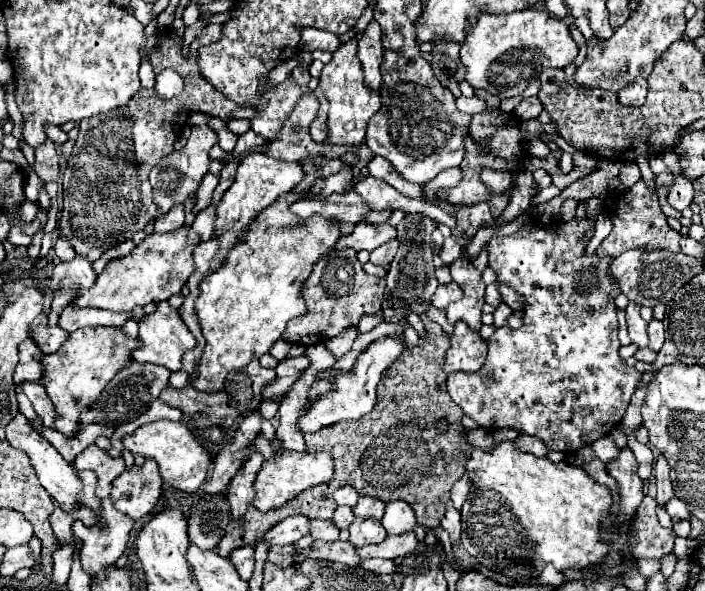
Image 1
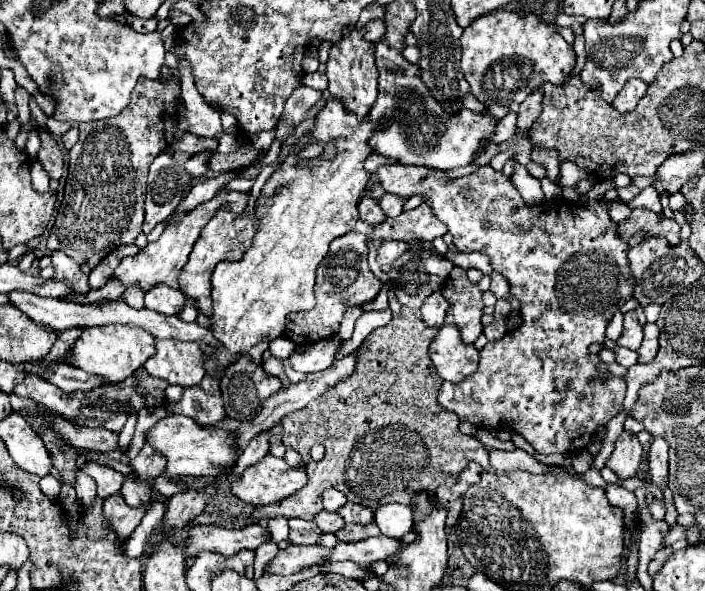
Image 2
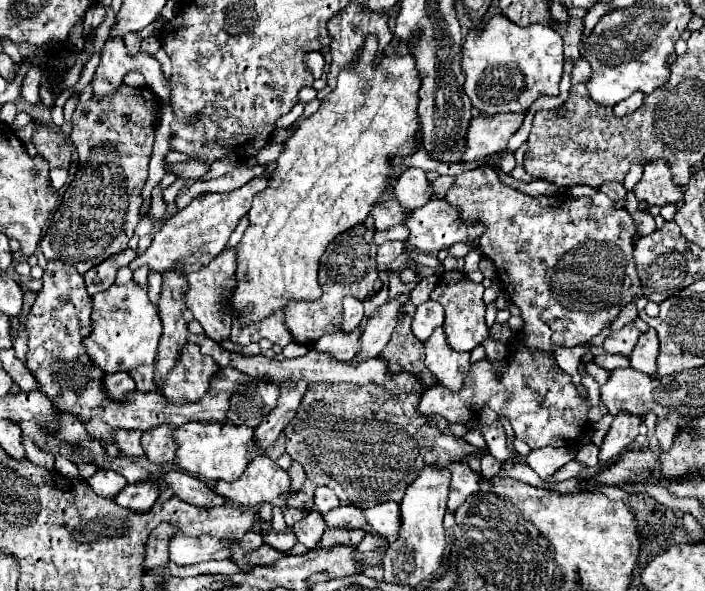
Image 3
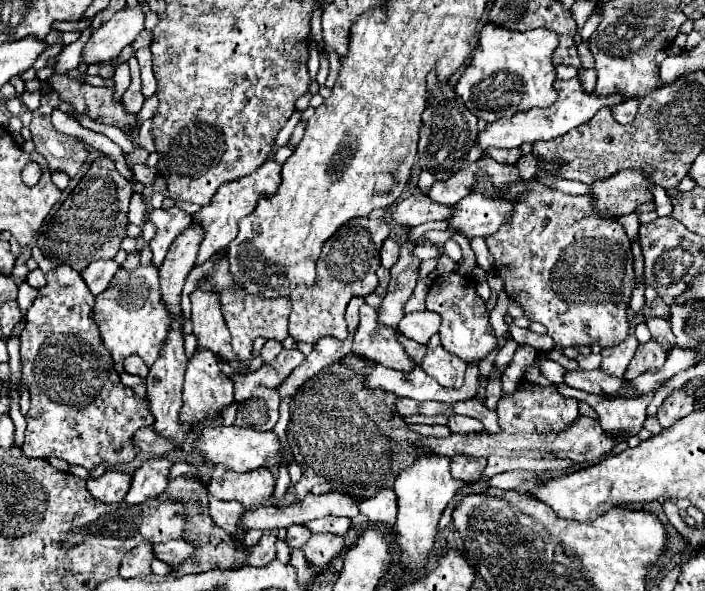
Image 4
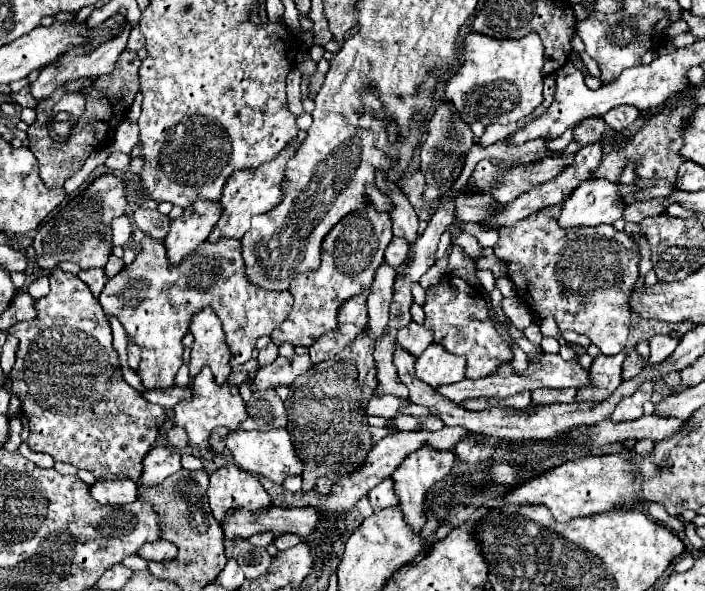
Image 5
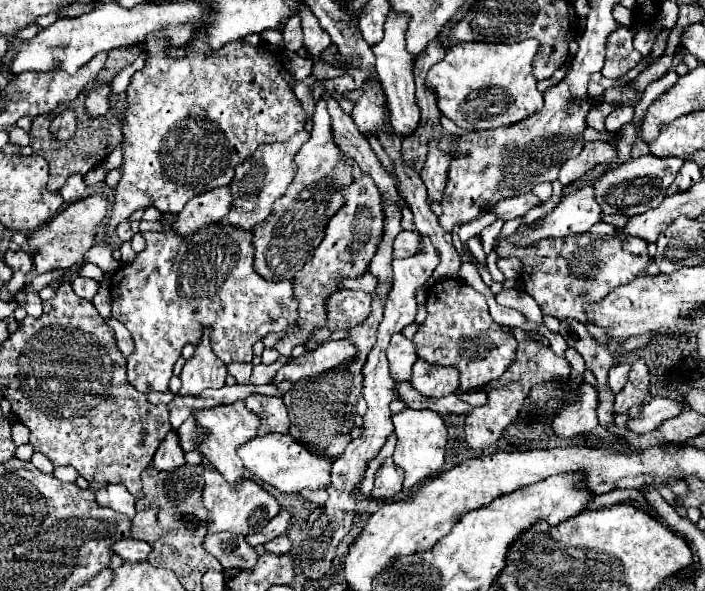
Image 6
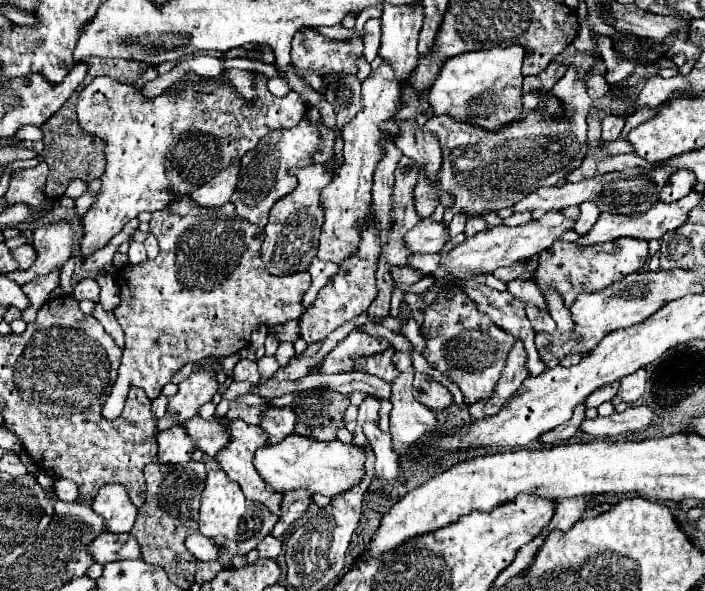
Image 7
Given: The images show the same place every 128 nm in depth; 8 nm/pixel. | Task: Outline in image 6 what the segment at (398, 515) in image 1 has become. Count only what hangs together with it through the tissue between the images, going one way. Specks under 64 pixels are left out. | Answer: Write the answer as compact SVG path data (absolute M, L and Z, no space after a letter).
M388 456L376 472L376 484L372 496L388 498L398 494L402 490L402 480L404 480L404 472L400 472L400 468L396 468L396 464L392 462L392 456Z

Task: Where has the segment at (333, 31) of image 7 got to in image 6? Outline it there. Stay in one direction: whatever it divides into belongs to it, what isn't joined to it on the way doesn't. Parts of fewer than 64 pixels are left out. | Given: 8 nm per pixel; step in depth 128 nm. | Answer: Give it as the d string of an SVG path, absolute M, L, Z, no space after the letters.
M298 15L292 16L286 24L283 32L284 47L286 50L296 52L302 57L306 57L303 47L303 34Z

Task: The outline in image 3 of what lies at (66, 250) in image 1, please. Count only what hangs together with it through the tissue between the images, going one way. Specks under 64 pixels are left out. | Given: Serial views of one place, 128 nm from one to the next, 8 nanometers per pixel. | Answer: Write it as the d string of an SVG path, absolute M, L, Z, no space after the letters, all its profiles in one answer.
M60 260L48 262L42 276L42 290L36 296L36 302L28 314L26 320L26 332L28 332L28 370L32 376L36 376L40 392L44 392L58 414L72 414L76 416L88 436L102 446L114 444L112 430L124 428L124 430L148 430L164 422L172 422L176 426L184 426L188 422L224 422L226 410L230 406L230 398L236 392L236 385L241 382L253 381L249 376L238 370L227 367L212 380L210 390L204 398L200 398L194 404L172 404L158 392L130 392L124 402L116 402L108 396L100 368L92 364L92 358L88 352L84 352L82 340L92 332L90 324L90 312L92 312L92 298L86 292L84 278L72 268L70 264L64 264Z

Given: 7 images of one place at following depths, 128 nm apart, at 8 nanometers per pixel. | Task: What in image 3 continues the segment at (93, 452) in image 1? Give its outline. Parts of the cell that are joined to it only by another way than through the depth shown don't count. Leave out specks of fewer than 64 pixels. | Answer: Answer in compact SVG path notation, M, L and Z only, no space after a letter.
M98 470L92 478L88 478L88 484L92 490L102 496L102 498L114 498L128 482L124 480L122 474L112 472L112 470Z

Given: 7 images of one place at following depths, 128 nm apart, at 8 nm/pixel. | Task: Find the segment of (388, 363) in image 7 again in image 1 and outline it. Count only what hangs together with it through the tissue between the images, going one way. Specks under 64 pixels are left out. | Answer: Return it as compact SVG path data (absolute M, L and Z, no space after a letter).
M450 282L450 284L446 284L446 286L438 286L438 290L436 290L434 296L432 296L432 306L438 308L438 310L446 310L446 306L448 306L450 302L456 302L456 300L460 300L460 298L462 298L460 286L456 286L454 282Z

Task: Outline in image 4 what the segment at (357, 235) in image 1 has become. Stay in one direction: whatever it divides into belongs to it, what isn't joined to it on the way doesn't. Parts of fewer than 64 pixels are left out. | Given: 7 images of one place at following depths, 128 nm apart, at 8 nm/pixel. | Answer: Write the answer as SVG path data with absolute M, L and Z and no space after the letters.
M474 192L454 206L450 226L458 228L468 240L490 236L512 218L512 202Z

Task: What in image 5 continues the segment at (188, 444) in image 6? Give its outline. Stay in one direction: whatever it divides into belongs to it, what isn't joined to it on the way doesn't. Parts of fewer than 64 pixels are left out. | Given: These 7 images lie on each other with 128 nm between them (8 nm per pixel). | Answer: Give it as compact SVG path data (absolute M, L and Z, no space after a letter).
M172 426L168 430L168 444L172 444L176 450L184 450L188 446L188 434L180 426Z

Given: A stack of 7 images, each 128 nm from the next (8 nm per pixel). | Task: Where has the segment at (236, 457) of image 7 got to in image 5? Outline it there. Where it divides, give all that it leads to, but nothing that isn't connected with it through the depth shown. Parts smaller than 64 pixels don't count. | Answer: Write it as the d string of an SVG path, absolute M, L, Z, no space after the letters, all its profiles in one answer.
M206 366L194 380L192 380L192 390L194 390L194 398L190 402L180 402L176 404L174 412L174 424L178 426L184 426L188 436L190 436L190 444L192 446L200 446L200 448L206 448L206 450L212 450L210 448L210 436L212 436L212 430L218 428L218 426L224 426L228 428L230 432L234 430L240 430L240 424L246 420L246 404L238 392L236 386L218 386L214 382L214 376L210 372L210 368Z

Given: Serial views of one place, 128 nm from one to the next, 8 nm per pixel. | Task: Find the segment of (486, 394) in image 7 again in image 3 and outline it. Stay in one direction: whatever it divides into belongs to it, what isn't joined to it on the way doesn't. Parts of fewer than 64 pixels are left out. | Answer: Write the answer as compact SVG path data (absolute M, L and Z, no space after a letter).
M444 272L436 284L436 288L430 292L430 300L442 304L446 320L444 320L444 334L446 342L456 352L472 352L476 346L480 346L488 336L490 330L484 322L484 310L486 304L482 300L484 286L472 282L464 272Z

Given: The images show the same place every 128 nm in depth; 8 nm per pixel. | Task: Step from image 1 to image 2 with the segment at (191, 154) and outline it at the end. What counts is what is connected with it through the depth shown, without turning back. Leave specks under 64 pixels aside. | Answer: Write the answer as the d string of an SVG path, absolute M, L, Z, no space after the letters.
M170 152L156 156L148 174L142 232L148 234L156 224L166 222L176 212L190 186L192 180L184 172L184 166L180 162L174 162Z

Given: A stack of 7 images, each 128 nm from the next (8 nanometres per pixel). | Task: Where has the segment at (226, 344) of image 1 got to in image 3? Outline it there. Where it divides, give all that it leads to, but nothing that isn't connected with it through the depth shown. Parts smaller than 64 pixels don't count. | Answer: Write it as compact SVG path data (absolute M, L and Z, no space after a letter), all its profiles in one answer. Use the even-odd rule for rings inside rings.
M366 36L364 38L364 44L358 52L358 56L352 60L352 64L344 66L344 70L338 74L338 86L322 100L320 104L320 110L308 118L304 118L300 122L300 128L294 132L294 136L284 144L284 152L280 154L278 158L278 166L276 170L272 172L272 178L270 178L270 184L266 190L258 192L252 200L252 208L248 212L248 228L242 236L242 240L238 242L236 246L236 288L232 292L232 310L240 312L242 310L242 318L240 322L242 324L250 324L250 322L258 322L258 320L264 320L268 318L270 314L274 314L276 310L282 310L288 302L292 300L316 300L320 298L320 284L318 284L318 260L320 256L324 254L328 242L332 242L338 234L342 234L344 230L356 226L356 224L362 224L366 220L366 216L370 214L372 210L372 204L376 204L380 200L380 196L390 188L392 180L396 180L398 176L392 172L392 164L390 160L400 156L400 158L406 158L406 156L412 156L416 150L418 150L418 142L416 142L416 134L418 134L418 116L416 116L416 108L418 108L418 102L420 102L420 96L418 96L418 90L420 90L420 74L416 70L416 60L410 52L410 42L408 40L400 40L398 48L394 50L396 56L386 56L382 54L380 62L376 64L376 54L378 54L378 38L376 36ZM248 304L254 304L254 312L248 312Z

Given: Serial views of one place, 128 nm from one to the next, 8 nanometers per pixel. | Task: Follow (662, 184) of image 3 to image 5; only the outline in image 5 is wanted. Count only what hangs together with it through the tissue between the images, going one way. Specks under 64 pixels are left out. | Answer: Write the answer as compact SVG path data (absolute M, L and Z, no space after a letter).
M590 180L580 184L562 204L558 224L562 228L612 224L624 212L618 186L610 180Z

